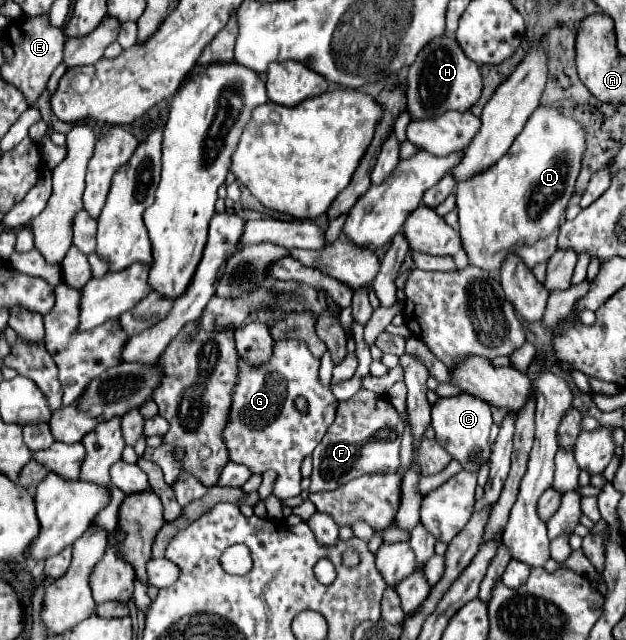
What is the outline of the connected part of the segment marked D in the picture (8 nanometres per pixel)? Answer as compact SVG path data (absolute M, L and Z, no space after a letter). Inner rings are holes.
M538 106L524 124L522 132L512 142L510 150L494 166L490 166L490 170L470 182L460 182L456 186L460 238L470 266L478 266L492 276L498 276L502 262L510 254L518 256L528 270L534 270L538 264L550 260L550 256L558 250L558 230L566 220L564 210L574 192L574 182L580 172L584 148L584 130L578 126L576 120L560 116L554 108Z

